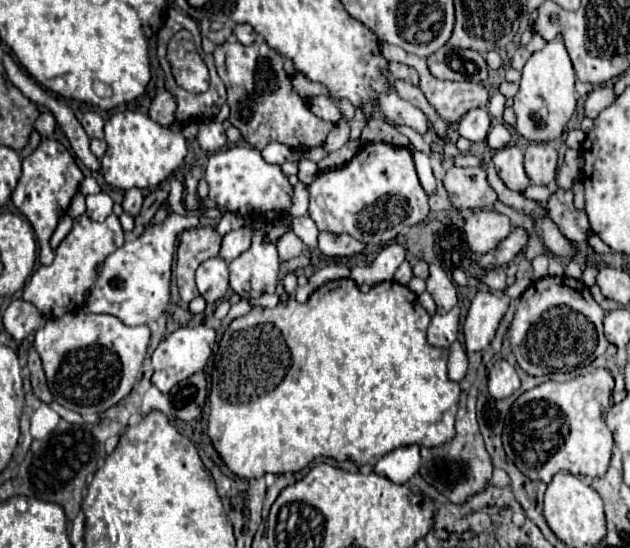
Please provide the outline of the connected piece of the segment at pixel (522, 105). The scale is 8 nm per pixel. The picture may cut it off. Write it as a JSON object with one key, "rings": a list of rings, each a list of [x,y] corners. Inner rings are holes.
{"rings":[[[562,39],[546,43],[542,51],[536,51],[522,69],[520,89],[514,95],[514,115],[516,115],[516,133],[532,143],[550,143],[558,141],[564,125],[576,109],[576,73],[570,63],[570,57],[564,49]]]}

